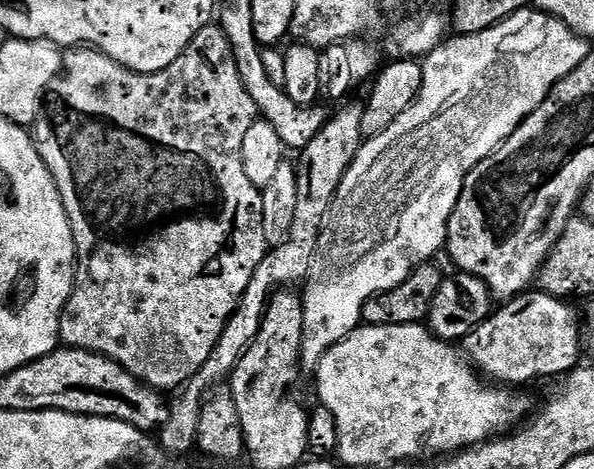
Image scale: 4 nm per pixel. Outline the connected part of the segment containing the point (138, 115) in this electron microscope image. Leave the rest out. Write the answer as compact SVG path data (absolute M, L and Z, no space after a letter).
M219 24L203 25L194 39L190 39L186 51L182 51L182 55L178 55L170 67L157 73L135 73L133 69L119 65L91 47L72 47L64 53L60 73L48 85L44 107L31 126L30 136L42 163L46 163L58 187L72 228L72 238L76 241L76 283L60 316L60 339L67 348L85 349L109 357L130 371L130 375L157 391L179 390L187 386L194 374L204 366L206 359L210 359L254 271L264 262L264 255L270 249L263 230L261 190L246 179L246 167L242 167L242 139L246 139L246 131L250 131L257 120L256 104L242 83L230 39L226 39L226 31Z

